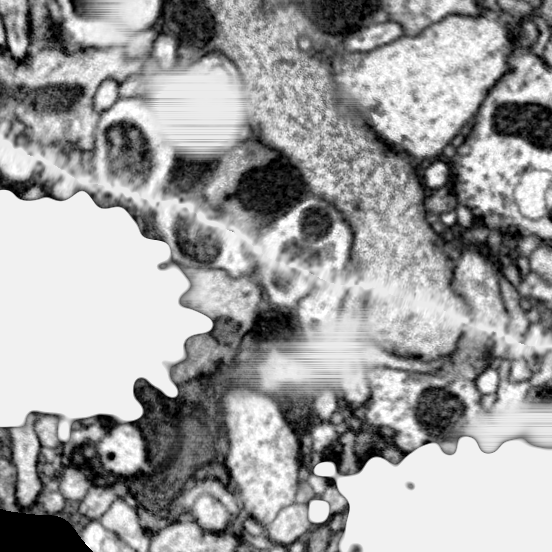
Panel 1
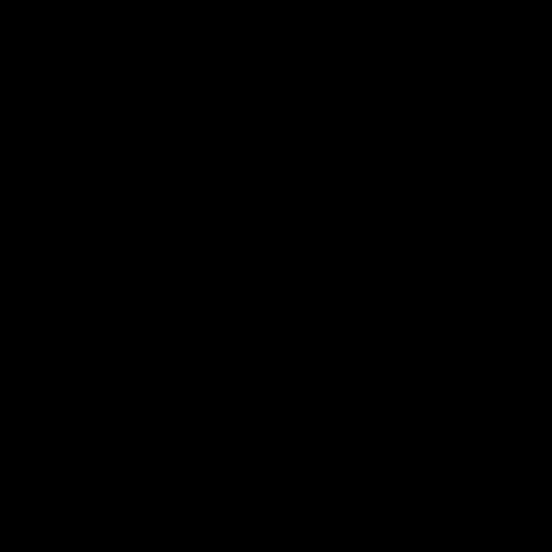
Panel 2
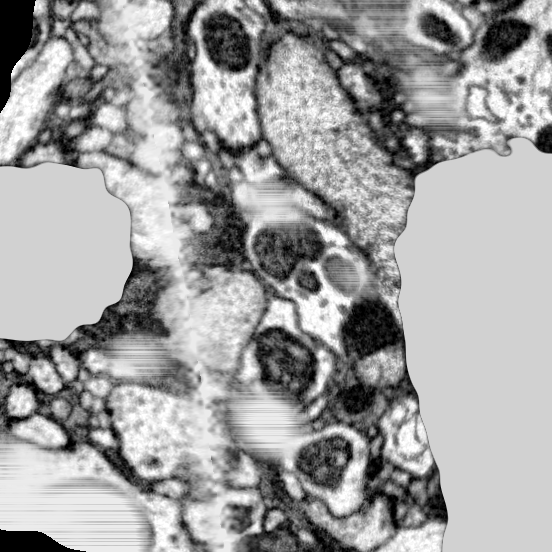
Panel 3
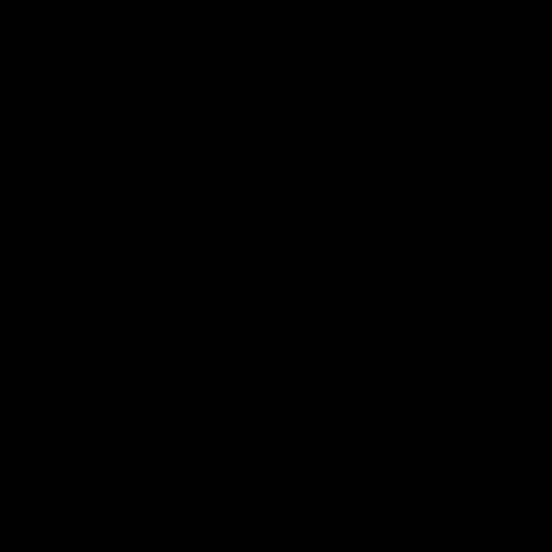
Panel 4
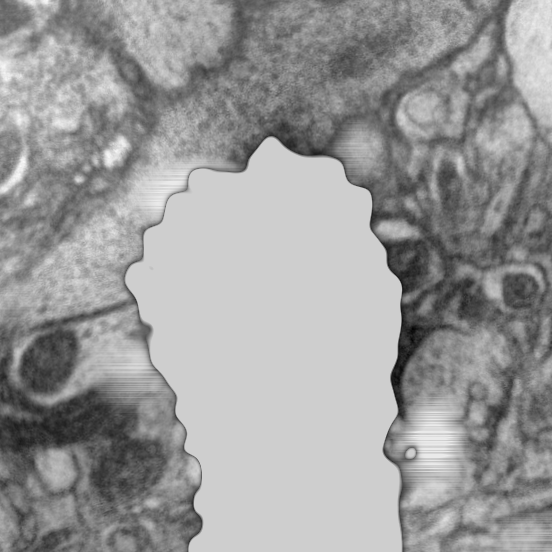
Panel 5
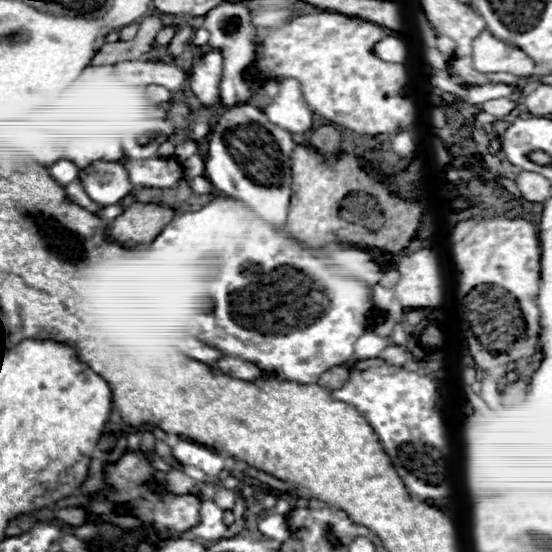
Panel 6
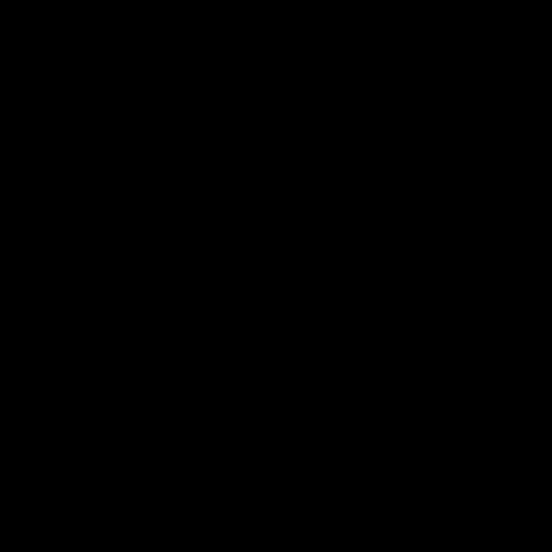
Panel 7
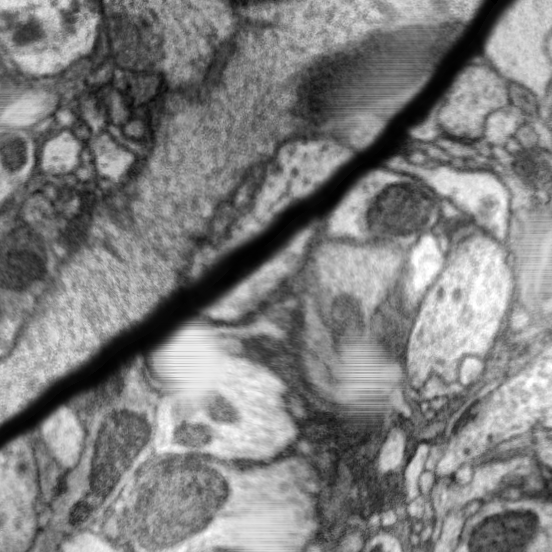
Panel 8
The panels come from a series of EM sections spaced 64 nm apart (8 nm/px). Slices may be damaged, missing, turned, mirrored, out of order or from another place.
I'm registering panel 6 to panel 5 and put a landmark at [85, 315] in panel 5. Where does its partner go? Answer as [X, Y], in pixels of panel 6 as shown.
[378, 438]

